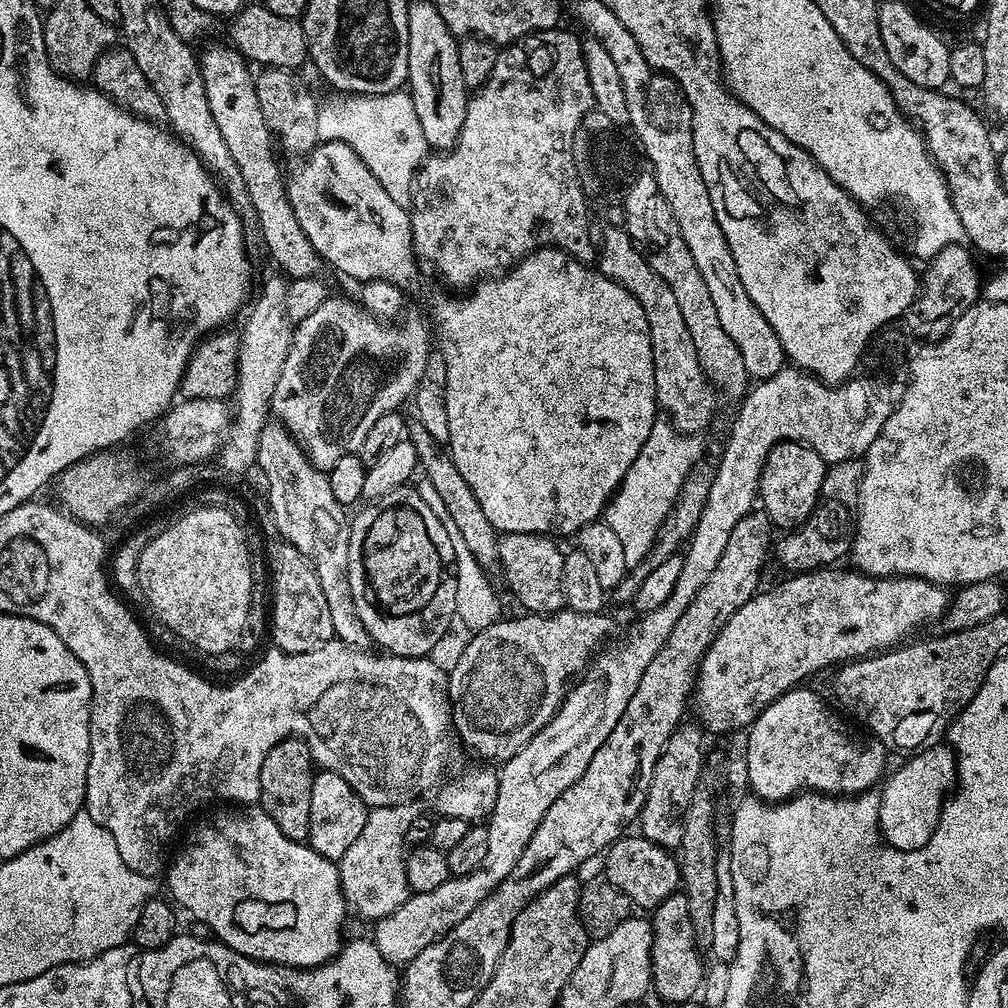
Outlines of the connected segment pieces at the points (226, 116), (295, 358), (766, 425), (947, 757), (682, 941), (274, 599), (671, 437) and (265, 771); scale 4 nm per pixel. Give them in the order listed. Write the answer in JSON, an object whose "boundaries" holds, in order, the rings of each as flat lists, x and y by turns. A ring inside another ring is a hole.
{"boundaries":[[[228,42,210,45,204,53,199,53,198,59,210,114,214,114,214,122,226,142,226,150,230,150,230,158,234,158,234,166,238,166,238,174,242,174,242,182,246,182,246,194,250,194,252,203,251,215,256,216,260,236,273,262,285,277,292,280,320,276,326,265,314,246,310,246,310,238,306,238,306,230,302,230,294,206,290,206,286,176,283,171,280,173,274,137,258,106,256,78,249,61]],[[336,294,329,295,326,302,322,302,322,306,318,306,318,310,314,310,314,314,310,314,304,320,299,321,295,325,292,333,292,345,290,346,290,354,286,354,286,362,282,362,282,374,278,374,278,386,274,386,274,394,272,395,271,415,275,417,279,423,288,429,298,443,303,446,304,453,308,456,308,461,315,468,329,469,334,466,334,462,340,461,341,458,359,453,362,442,366,438,366,434,370,430,370,426,374,426,374,422,378,422,378,418,382,418,382,414,397,411,401,407,400,403,404,399,411,397,416,389,420,387,424,379,424,371,426,370,427,356,434,349,434,332,430,327,429,321,424,320,420,316,412,316,405,324,400,324,395,328,395,323,385,322,379,316,371,316,364,305,355,299,343,300]],[[785,366,778,374,753,383,739,404,736,421,733,422,732,429,728,432,728,441,724,444,724,453,721,454,720,461,714,464,710,494,704,503,702,518,687,541,686,551,683,553,682,574,678,574,678,582,670,598,666,598,666,602,662,602,658,610,650,610,639,617,640,621,629,630,621,648,612,648,609,652,601,651,589,663,583,675,569,687,568,695,561,702,552,721,545,728,538,730,525,748,503,761,501,768,504,769,499,769,498,772,498,798,494,802,491,816,486,820,488,838,486,855,483,856,482,863,475,870,470,870,470,874,449,875,448,880,442,882,433,892,417,892,409,895,408,900,402,902,398,910,394,910,394,914,386,914,381,920,375,921,374,943,378,946,382,958,389,964,406,966,414,957,422,954,426,946,430,946,439,936,444,936,454,926,458,926,458,922,462,922,462,918,466,918,466,914,470,914,474,906,478,906,489,894,495,892,496,887,514,870,518,858,522,858,522,850,526,850,526,844,530,842,530,838,534,838,534,830,538,830,542,818,546,818,546,810,550,810,550,806,558,802,561,794,570,790,570,786,574,786,578,778,582,778,586,766,590,766,590,758,598,754,598,746,602,746,602,742,610,738,610,730,618,726,618,718,622,718,622,710,626,710,630,698,634,698,634,690,638,690,638,682,642,682,642,674,646,674,646,666,650,666,650,658,654,658,654,654,662,650,666,638,670,638,670,630,674,630,674,622,682,618,686,606,694,602,694,594,698,594,698,590,706,586,706,578,710,578,714,566,718,566,718,558,722,558,722,550,726,550,730,530,734,530,734,526,738,526,738,522,742,522,742,518,746,518,746,514,753,511,760,491,760,475,766,458,775,444,780,444,784,440,804,444,814,449,828,466,843,460,859,460,868,453,874,438,878,438,886,418,890,418,892,413,888,395,871,382,868,374,849,378,839,386,829,386,811,372,795,366]],[[925,747,917,751,892,777,883,781,879,791,880,831,883,843,899,852,916,852,930,842,934,830,944,810,944,801,957,787,956,761,958,759,951,747],[888,780,888,781,887,781],[949,791,949,792,948,792]],[[683,891,674,893,654,909,650,916,652,926,652,988,668,1006,693,999,701,991,706,971,696,949,698,937,690,926,690,910,686,907]],[[276,542,266,552,266,559,270,565,270,636,277,649,282,652,302,654,327,644,334,637,334,626,330,619,330,609,326,603,326,597,322,595,322,586,318,582,318,574,314,574,314,566,293,544]],[[657,418,650,430,650,438,638,450,638,458,626,470,615,496,608,502,606,523,618,539,622,541,622,551,626,553,629,566,641,564,648,551,656,543,656,535,662,522,680,497,682,486,689,472,701,463,704,444,696,434,679,432,667,419]],[[290,736,278,742,266,754,266,762,262,762,260,775,259,807,263,808,270,818,274,818,274,826,286,834,291,840,307,841,310,830,310,790,312,789,312,768,314,754,310,746,299,736]]]}

